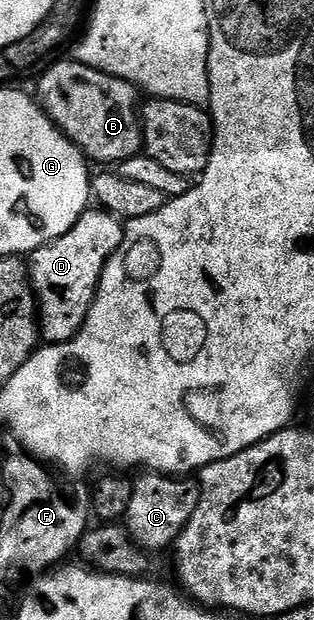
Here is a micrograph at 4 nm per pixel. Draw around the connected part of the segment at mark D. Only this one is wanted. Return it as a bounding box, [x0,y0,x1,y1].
[29,208,124,344]

